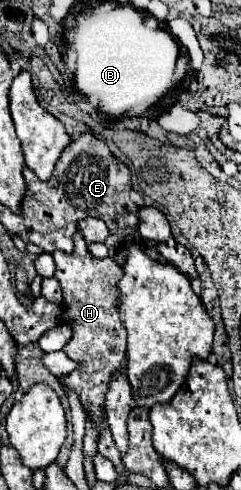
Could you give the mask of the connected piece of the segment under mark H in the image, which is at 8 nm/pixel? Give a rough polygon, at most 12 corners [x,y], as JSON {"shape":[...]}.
{"shape":[[79,233],[57,251],[63,353],[83,363],[63,375],[93,427],[125,365],[115,309],[123,269],[93,257]]}

